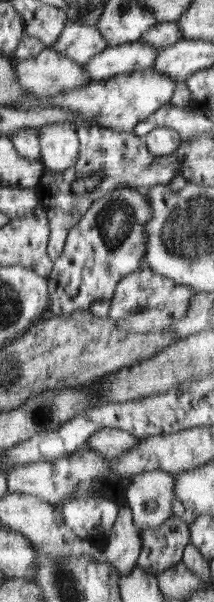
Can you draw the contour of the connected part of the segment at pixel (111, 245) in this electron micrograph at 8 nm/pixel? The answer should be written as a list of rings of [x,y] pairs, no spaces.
[[[115,188],[111,194],[103,194],[93,199],[87,210],[81,215],[79,222],[67,233],[62,251],[52,261],[52,269],[46,279],[49,298],[49,309],[54,315],[86,312],[96,301],[109,301],[113,296],[116,282],[130,272],[142,266],[142,258],[146,243],[144,224],[150,219],[150,202],[145,193],[133,188]]]

